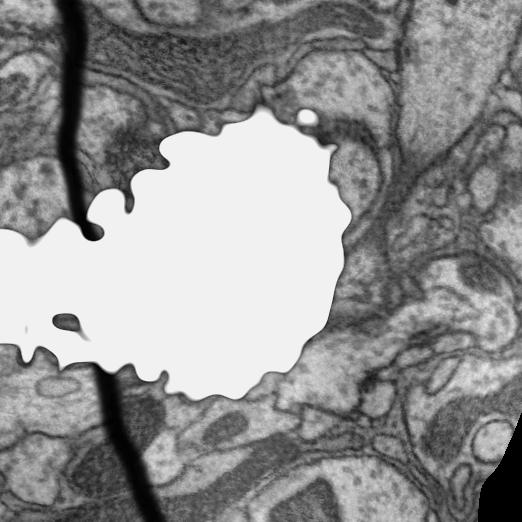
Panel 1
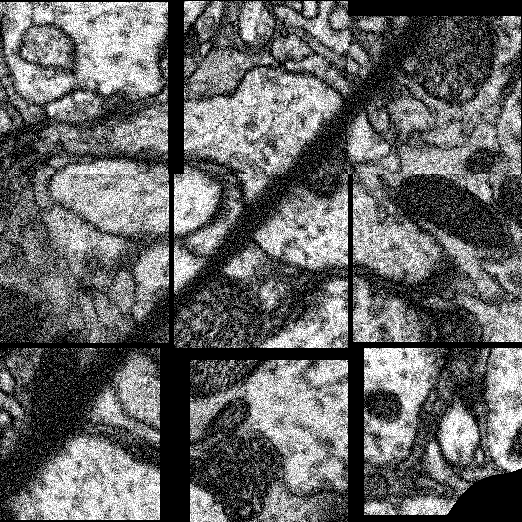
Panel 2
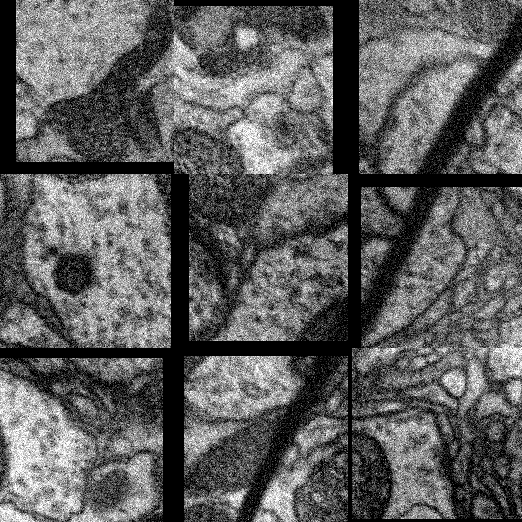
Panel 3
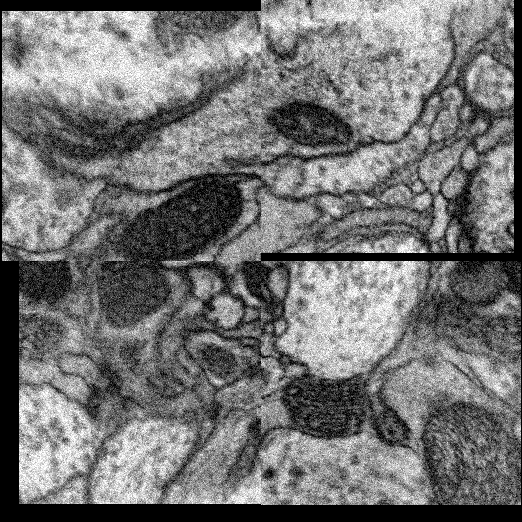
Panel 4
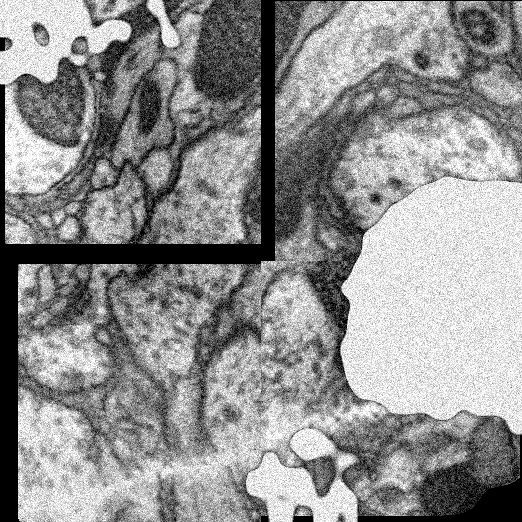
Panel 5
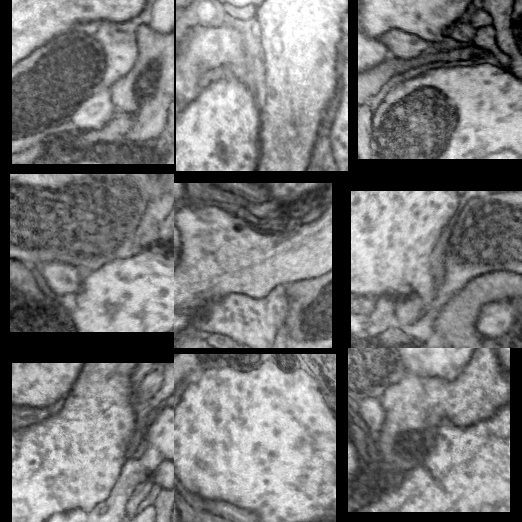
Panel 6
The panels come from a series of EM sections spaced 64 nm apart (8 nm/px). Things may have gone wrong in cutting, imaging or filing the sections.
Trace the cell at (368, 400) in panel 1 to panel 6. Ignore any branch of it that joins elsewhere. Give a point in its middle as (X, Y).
(482, 17)

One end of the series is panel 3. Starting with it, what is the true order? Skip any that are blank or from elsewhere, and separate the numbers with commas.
3, 2, 4, 6, 5, 1

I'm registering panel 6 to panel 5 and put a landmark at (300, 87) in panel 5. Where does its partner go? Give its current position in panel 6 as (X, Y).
(16, 36)

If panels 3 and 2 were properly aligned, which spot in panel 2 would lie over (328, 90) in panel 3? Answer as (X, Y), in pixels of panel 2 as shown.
(112, 277)

